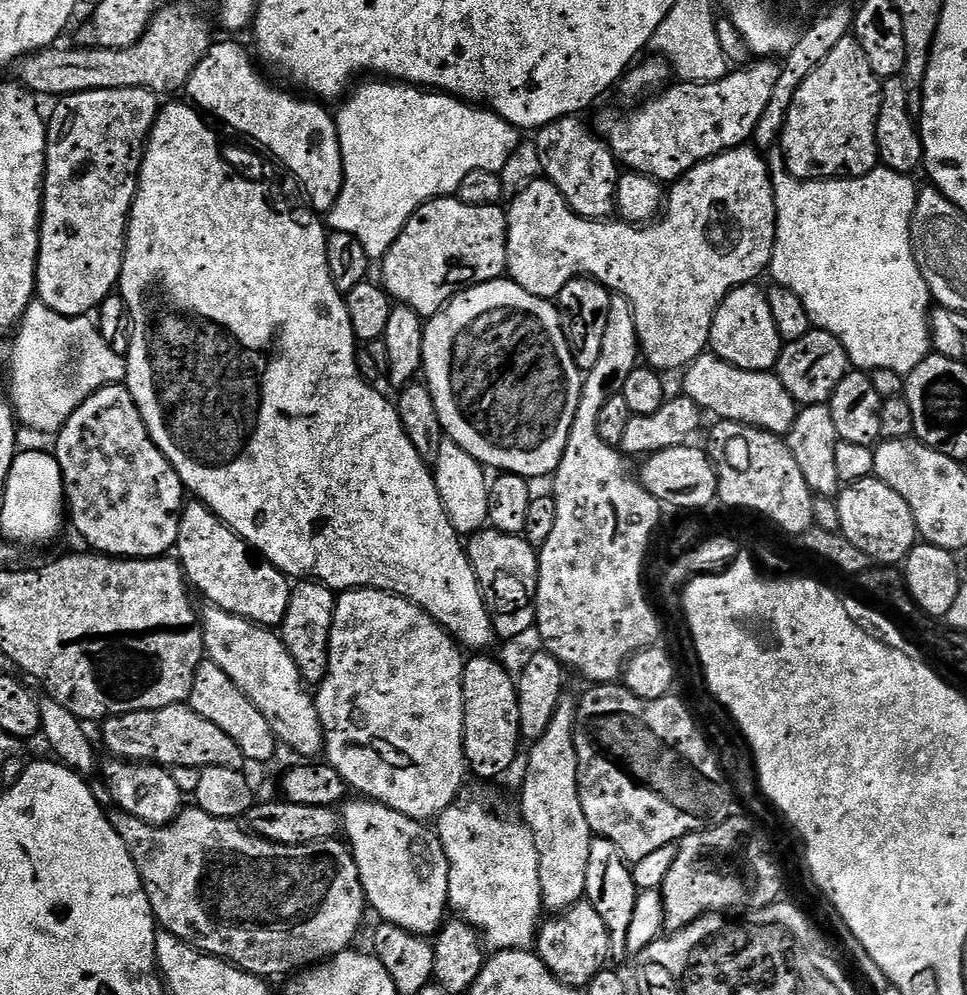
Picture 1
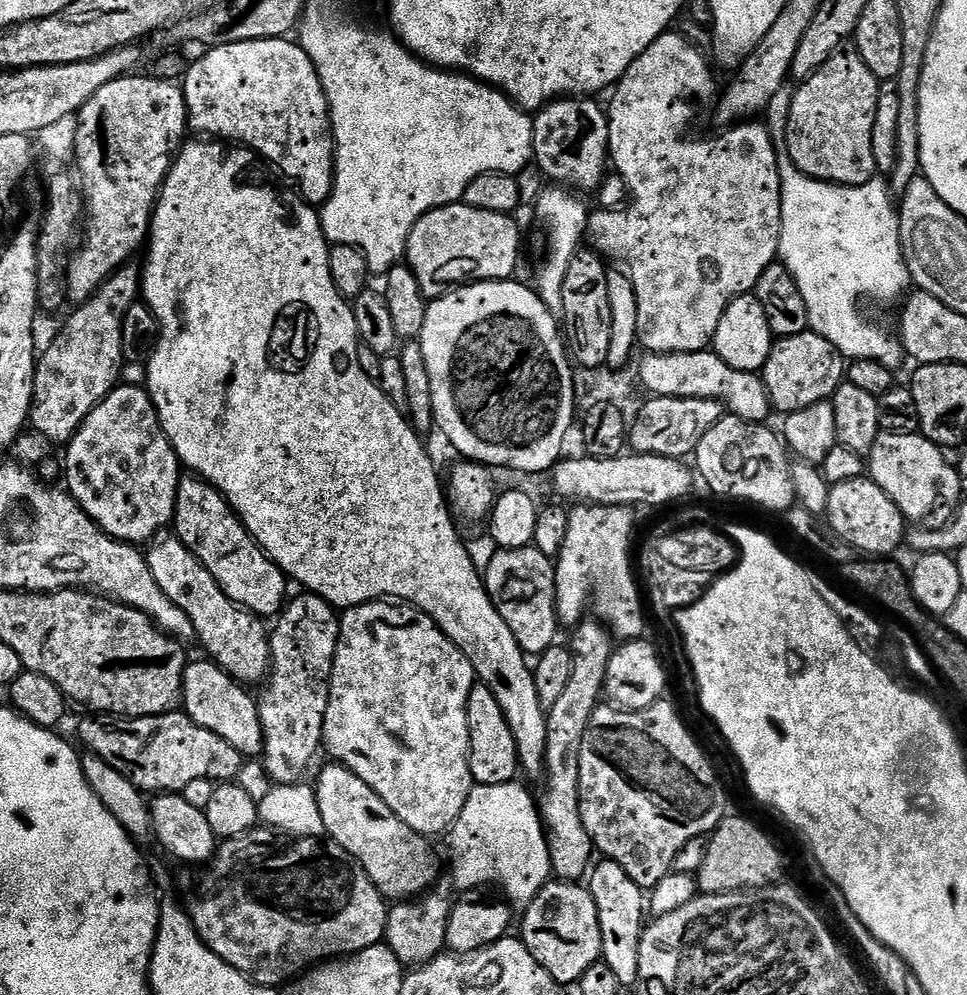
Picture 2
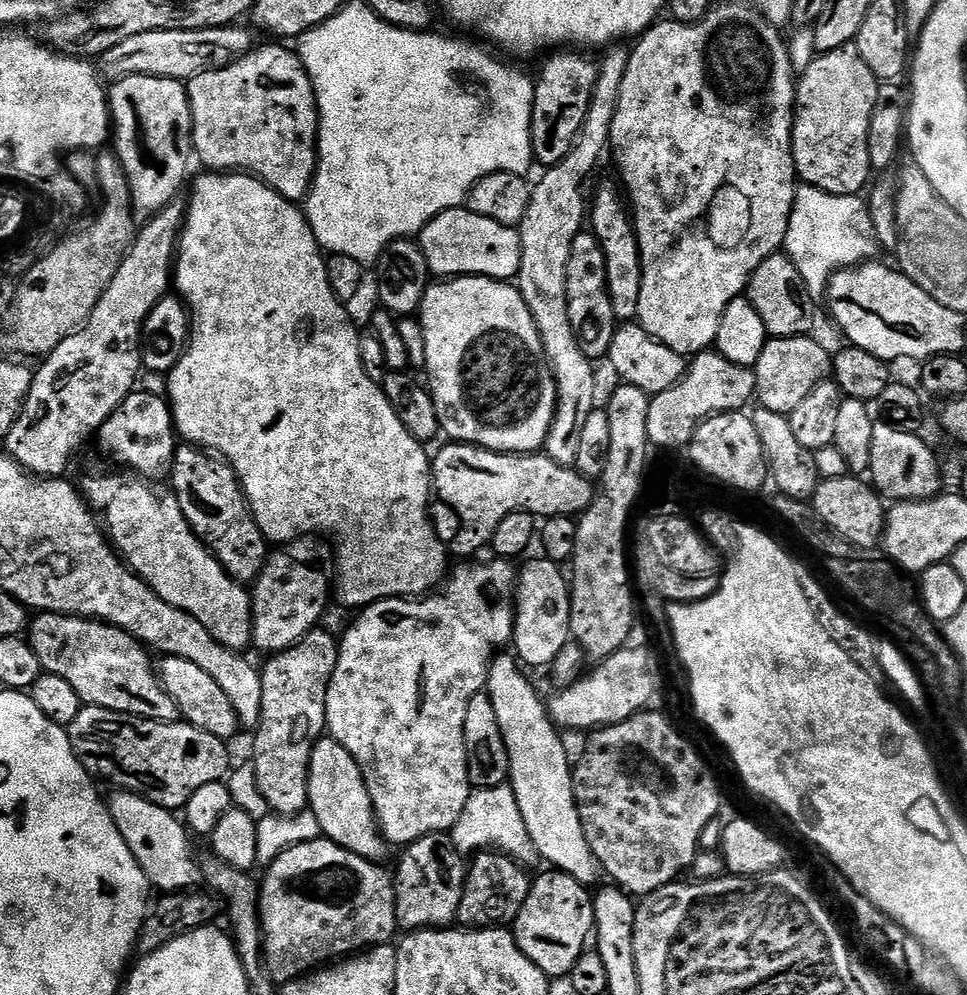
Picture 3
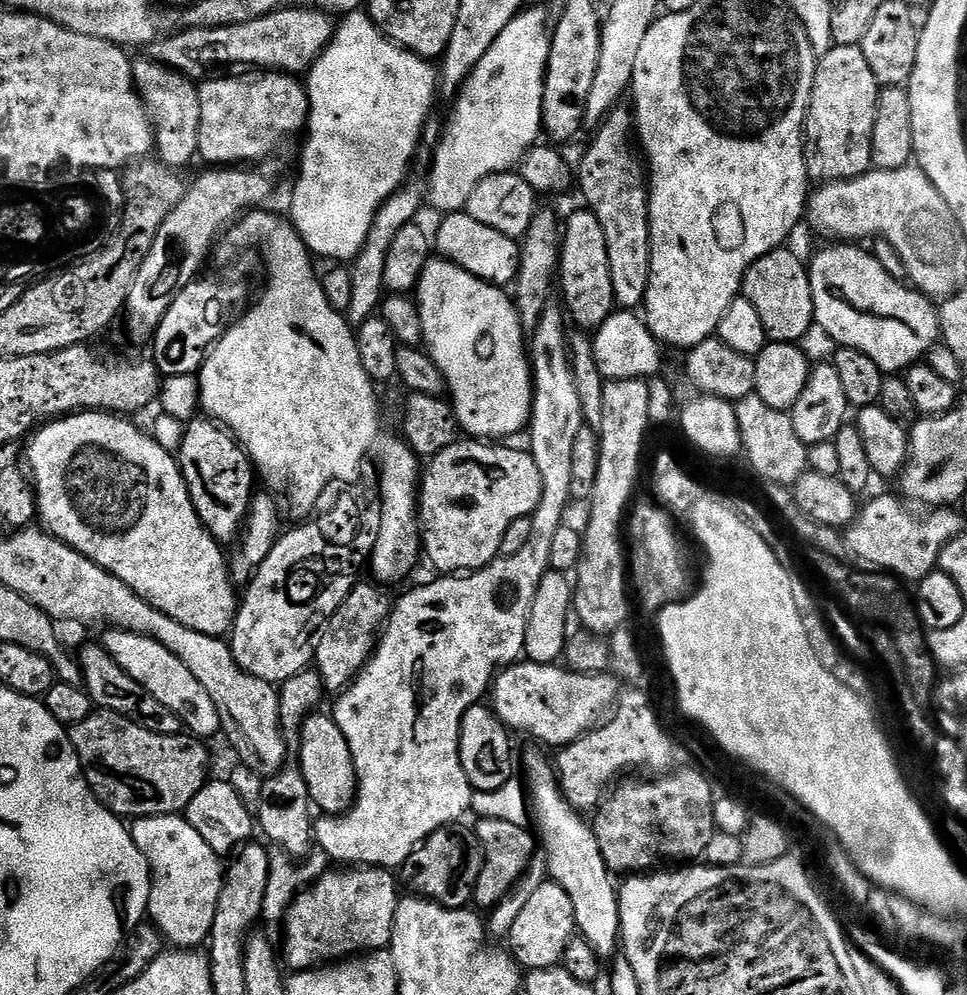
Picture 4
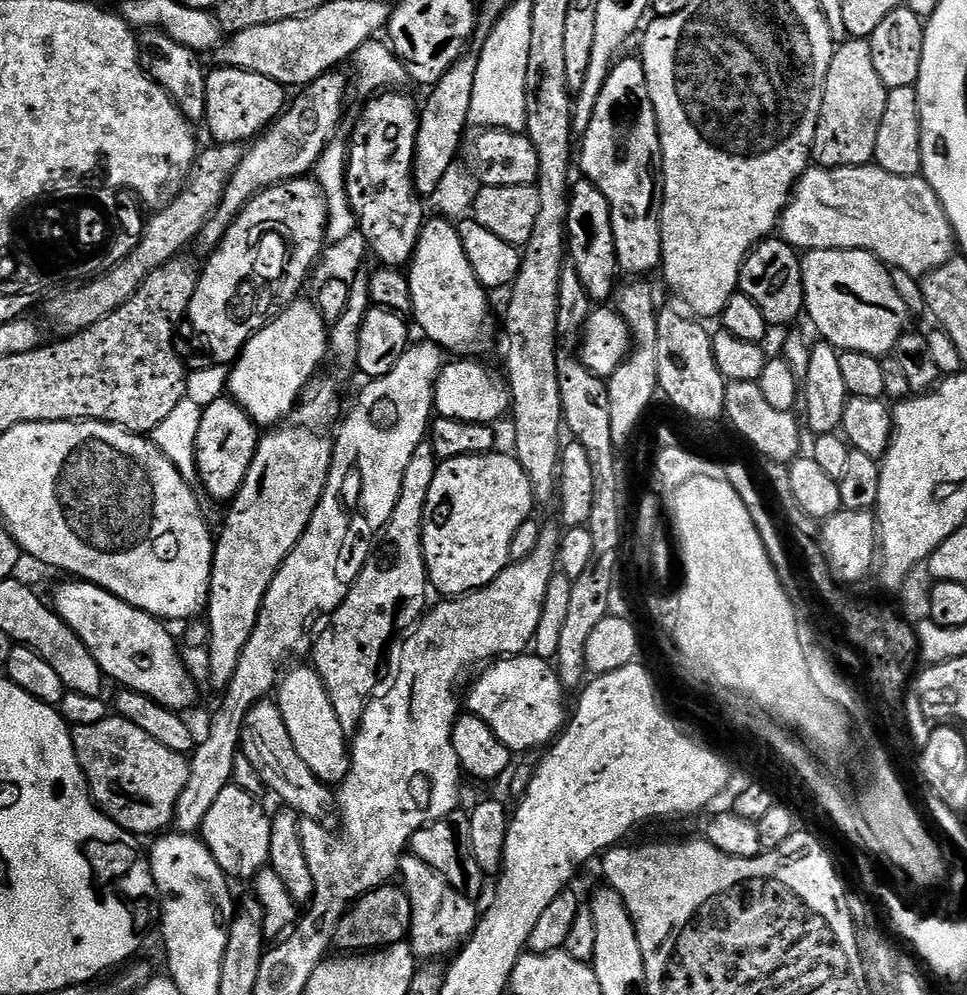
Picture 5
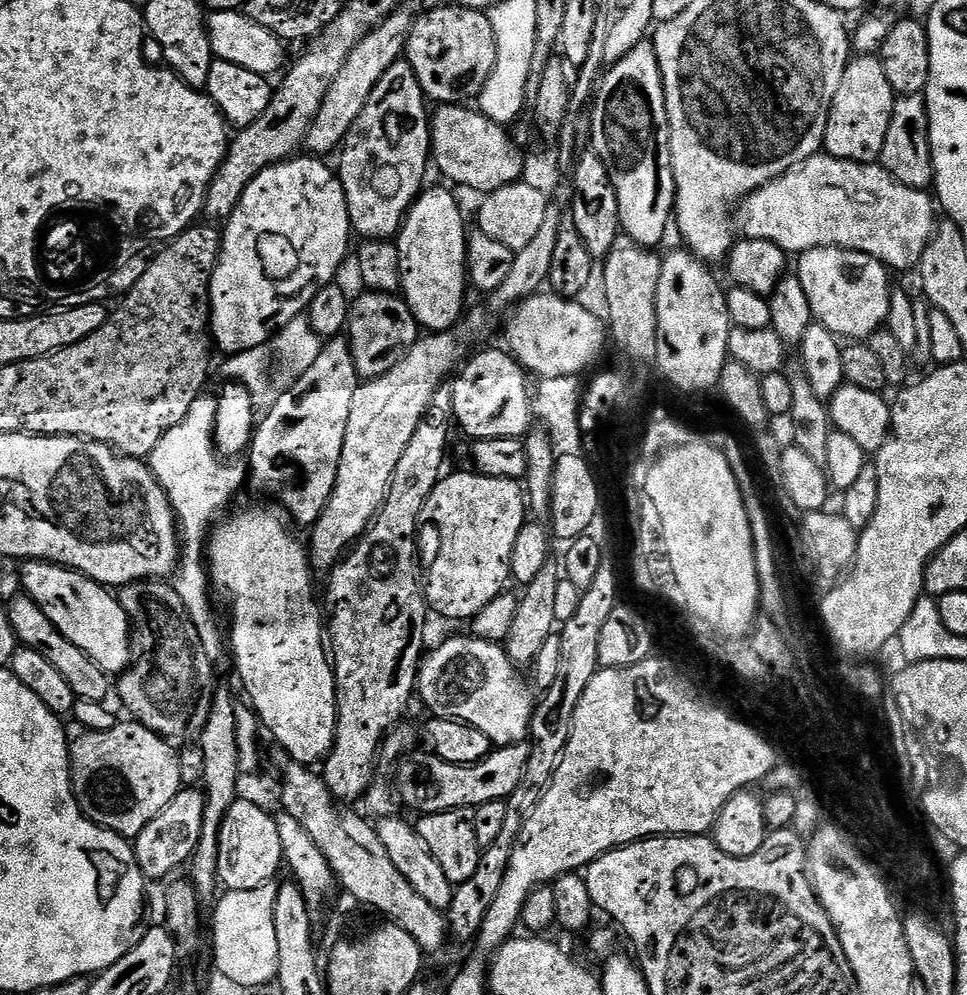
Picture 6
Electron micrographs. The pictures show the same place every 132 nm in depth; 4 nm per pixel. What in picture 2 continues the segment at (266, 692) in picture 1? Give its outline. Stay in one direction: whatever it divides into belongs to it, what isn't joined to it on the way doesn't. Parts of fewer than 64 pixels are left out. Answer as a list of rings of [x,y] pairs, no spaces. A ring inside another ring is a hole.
[[[159,540],[151,545],[152,549],[147,549],[146,555],[150,574],[154,574],[154,582],[162,586],[162,594],[166,594],[178,610],[186,610],[186,618],[190,618],[194,626],[198,644],[209,652],[205,653],[223,672],[230,673],[245,686],[253,686],[259,680],[261,683],[270,670],[271,659],[268,649],[270,632],[265,621],[228,600],[218,582],[214,582],[210,570],[202,566],[181,540]]]

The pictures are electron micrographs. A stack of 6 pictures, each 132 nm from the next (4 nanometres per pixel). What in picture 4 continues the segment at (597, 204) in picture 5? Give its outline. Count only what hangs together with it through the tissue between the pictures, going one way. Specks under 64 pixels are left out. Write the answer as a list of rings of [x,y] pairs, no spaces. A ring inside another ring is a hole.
[[[586,206],[570,213],[568,220],[566,216],[560,246],[558,288],[564,291],[563,307],[577,329],[598,329],[617,311],[614,282],[610,282],[610,254],[606,254],[606,233],[602,230],[602,222],[598,222]]]

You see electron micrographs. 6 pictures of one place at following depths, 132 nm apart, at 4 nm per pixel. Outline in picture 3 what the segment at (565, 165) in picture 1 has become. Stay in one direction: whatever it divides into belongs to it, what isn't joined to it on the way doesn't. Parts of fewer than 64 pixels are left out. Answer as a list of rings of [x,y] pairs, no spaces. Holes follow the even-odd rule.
[[[560,50],[544,64],[535,77],[536,93],[532,103],[532,154],[537,165],[560,164],[576,144],[590,98],[596,85],[597,61],[579,56],[576,50]]]

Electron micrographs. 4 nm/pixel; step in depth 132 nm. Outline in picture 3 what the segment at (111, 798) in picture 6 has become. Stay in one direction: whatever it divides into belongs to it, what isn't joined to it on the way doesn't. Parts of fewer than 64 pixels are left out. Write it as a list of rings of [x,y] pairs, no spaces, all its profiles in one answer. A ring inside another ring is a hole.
[[[84,706],[81,707],[78,718],[67,725],[66,731],[74,754],[89,776],[113,784],[113,789],[138,794],[169,810],[182,810],[200,787],[210,786],[210,782],[221,782],[230,772],[229,745],[214,734],[206,734],[206,730],[195,728],[187,722],[163,724],[157,720],[143,720],[140,716],[127,716],[125,712]]]

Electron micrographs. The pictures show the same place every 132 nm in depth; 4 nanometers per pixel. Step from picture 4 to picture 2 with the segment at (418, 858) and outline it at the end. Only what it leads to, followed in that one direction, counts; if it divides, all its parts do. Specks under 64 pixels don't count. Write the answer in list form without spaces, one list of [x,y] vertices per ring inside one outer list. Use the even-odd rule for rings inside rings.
[[[433,886],[415,898],[393,903],[389,907],[383,943],[387,944],[390,950],[394,950],[401,964],[405,966],[427,964],[445,951],[446,926],[452,913],[454,900],[453,889],[448,888]]]

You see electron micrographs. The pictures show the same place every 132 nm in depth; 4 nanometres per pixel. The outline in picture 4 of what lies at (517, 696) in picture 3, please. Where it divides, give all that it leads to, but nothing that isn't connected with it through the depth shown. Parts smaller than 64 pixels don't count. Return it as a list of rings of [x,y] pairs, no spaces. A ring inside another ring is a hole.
[[[532,746],[524,756],[523,783],[526,796],[532,800],[532,816],[540,827],[544,839],[544,852],[548,855],[548,872],[551,883],[562,886],[570,900],[574,902],[576,927],[579,935],[594,946],[602,958],[615,957],[621,947],[620,937],[620,894],[614,873],[608,869],[598,846],[598,838],[593,825],[583,820],[581,813],[573,808],[563,788],[559,775],[551,759],[547,760],[541,749]]]

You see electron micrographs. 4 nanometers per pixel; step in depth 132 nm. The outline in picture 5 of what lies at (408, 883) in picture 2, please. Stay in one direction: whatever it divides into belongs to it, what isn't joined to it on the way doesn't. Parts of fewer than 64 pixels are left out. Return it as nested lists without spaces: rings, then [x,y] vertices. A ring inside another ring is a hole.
[[[311,666],[292,668],[286,672],[279,681],[274,700],[280,705],[282,722],[286,722],[290,742],[294,742],[294,750],[298,750],[302,762],[306,762],[306,766],[314,770],[323,784],[339,786],[348,773],[350,740],[338,722],[338,714],[334,714],[334,706],[330,706],[326,686]]]

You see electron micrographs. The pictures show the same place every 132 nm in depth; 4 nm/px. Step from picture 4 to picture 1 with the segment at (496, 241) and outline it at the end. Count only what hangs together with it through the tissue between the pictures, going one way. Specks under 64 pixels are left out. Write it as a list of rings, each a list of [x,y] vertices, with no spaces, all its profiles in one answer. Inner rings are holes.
[[[455,198],[423,204],[406,222],[400,237],[382,258],[382,286],[393,301],[431,318],[457,292],[474,284],[499,280],[508,267],[508,213],[500,204],[466,206]]]

